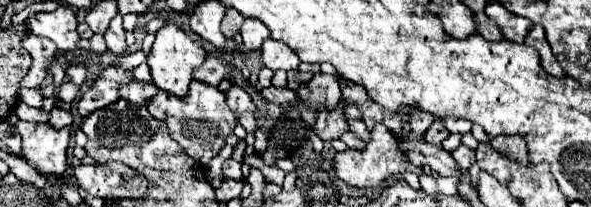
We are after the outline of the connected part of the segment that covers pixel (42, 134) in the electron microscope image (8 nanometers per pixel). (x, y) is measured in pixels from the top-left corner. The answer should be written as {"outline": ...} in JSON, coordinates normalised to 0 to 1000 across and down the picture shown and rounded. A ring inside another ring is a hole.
{"outline":[[[27,585],[37,652],[37,758],[68,836],[105,845],[112,826],[112,710],[118,671],[118,604],[95,623],[78,594]]]}

